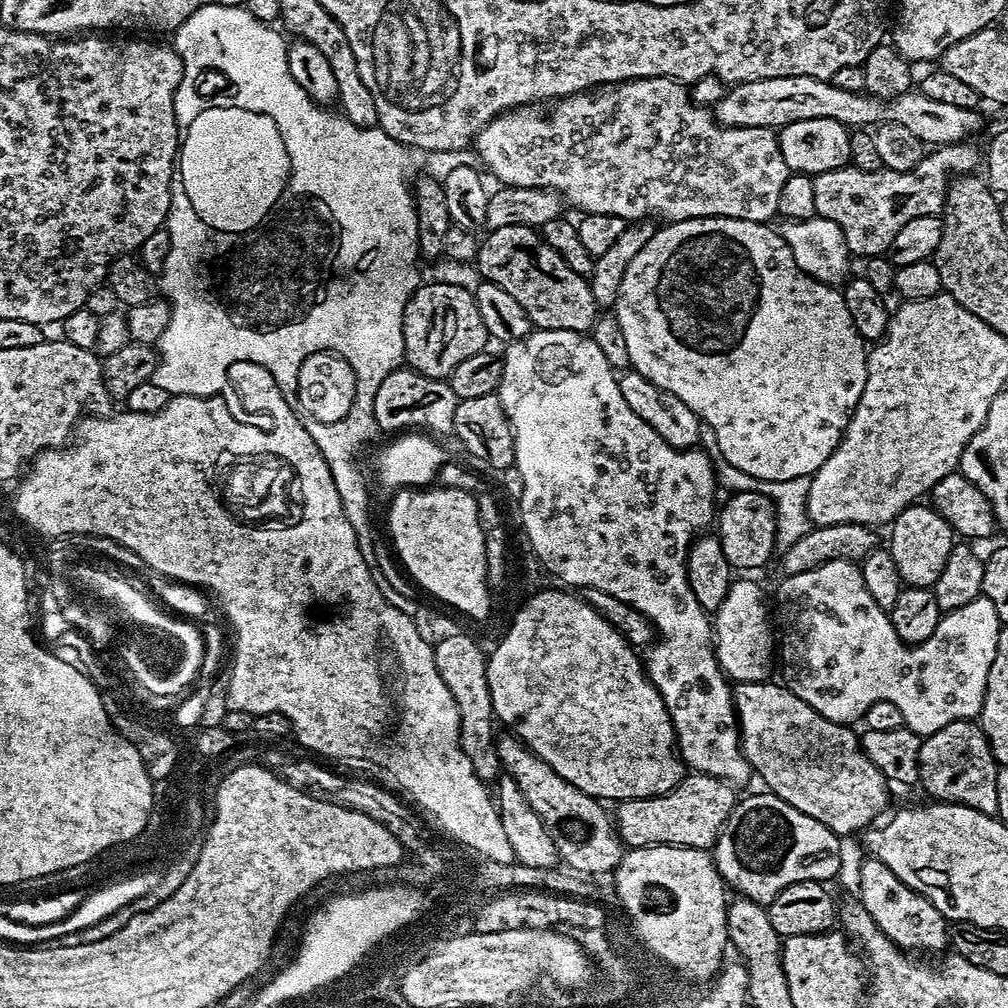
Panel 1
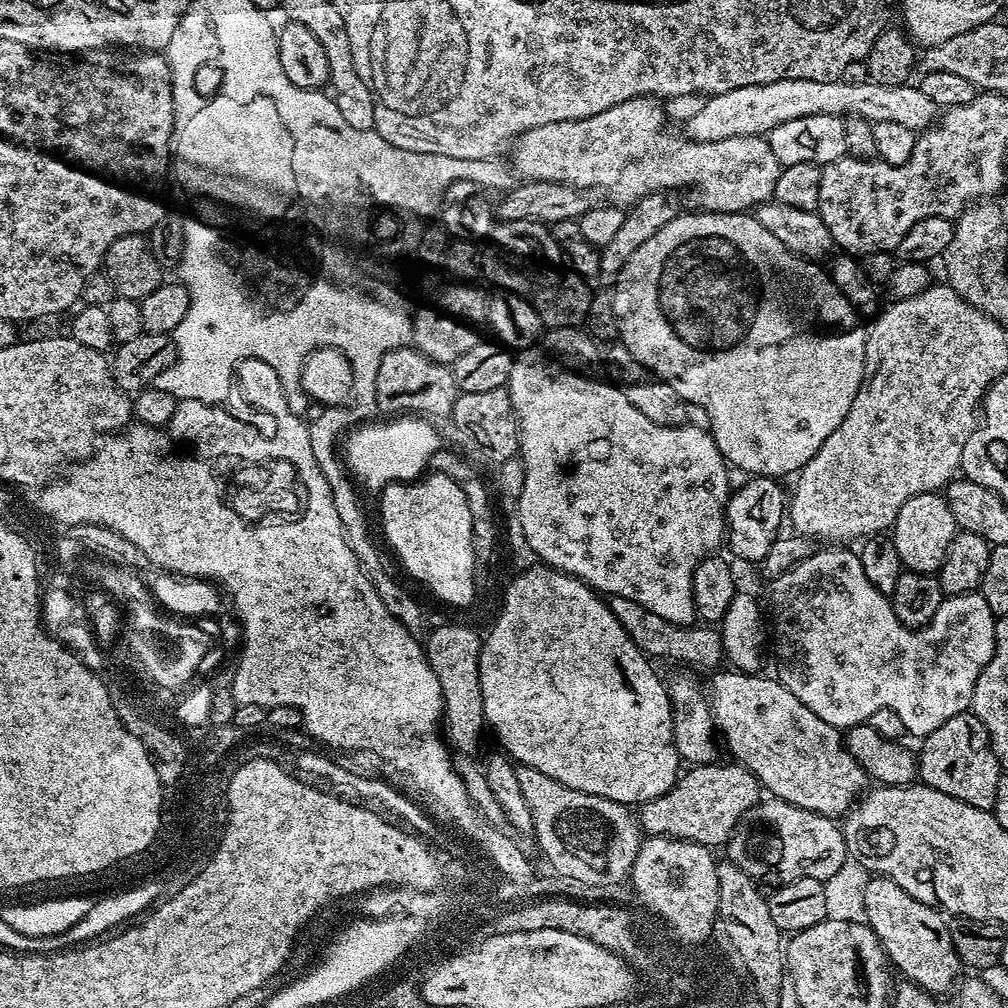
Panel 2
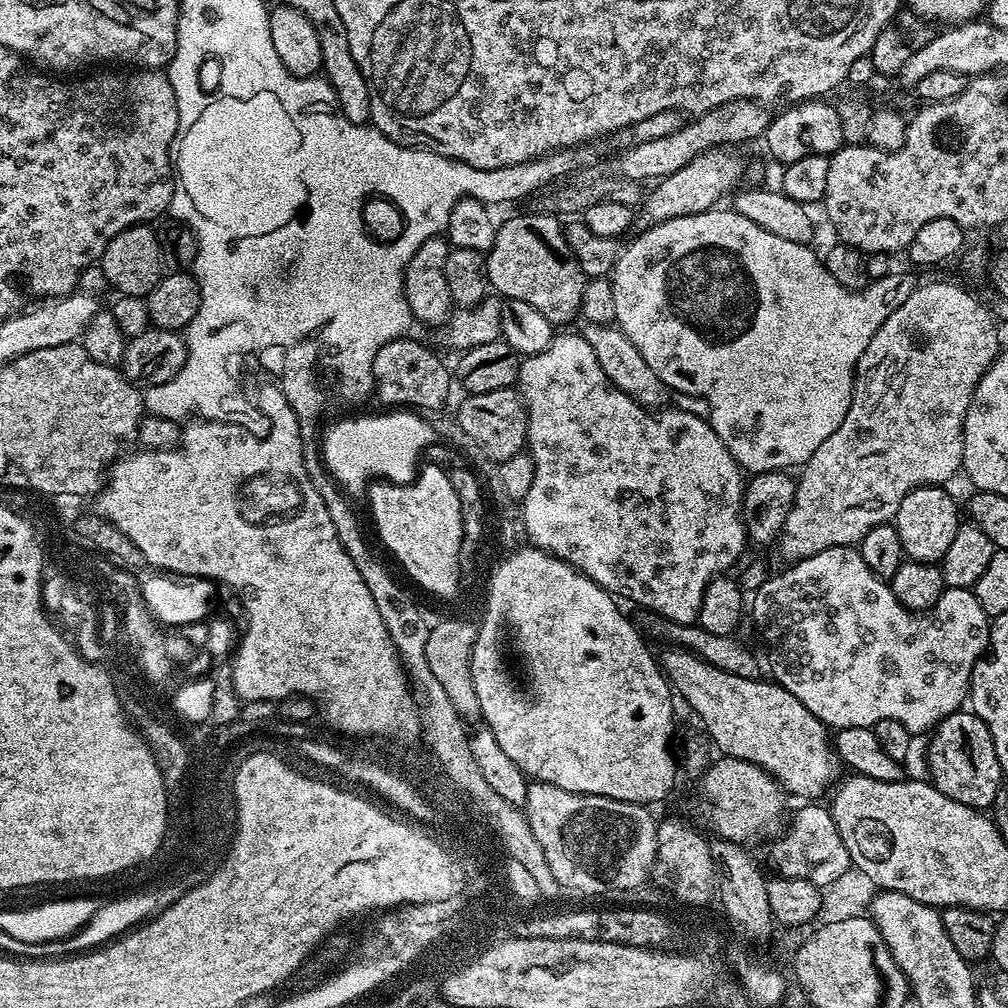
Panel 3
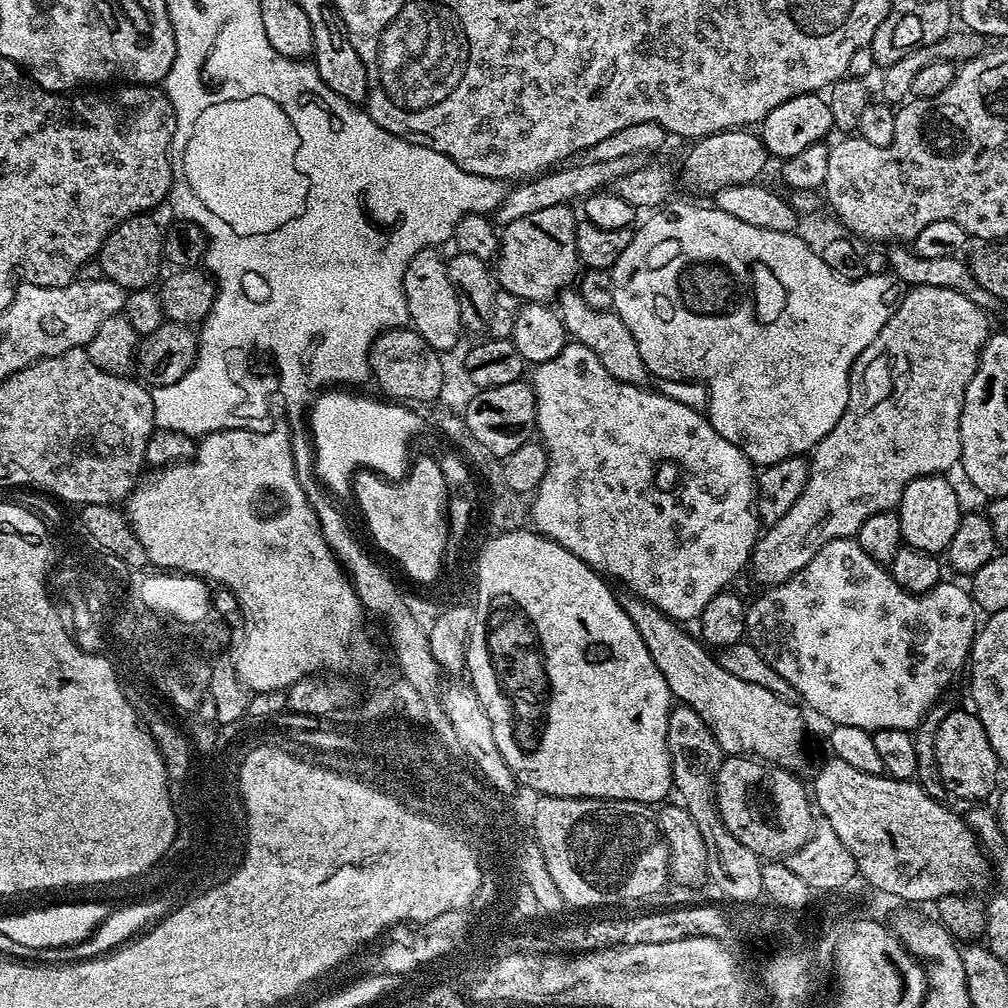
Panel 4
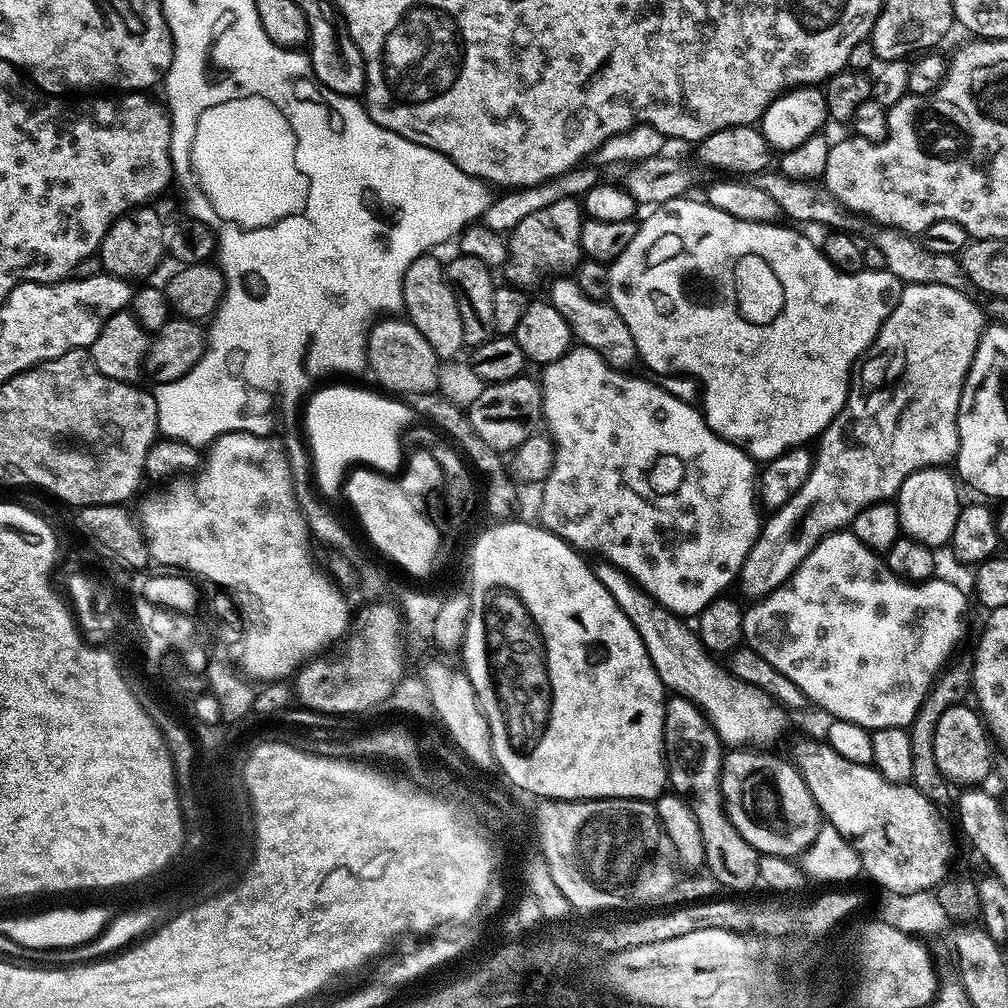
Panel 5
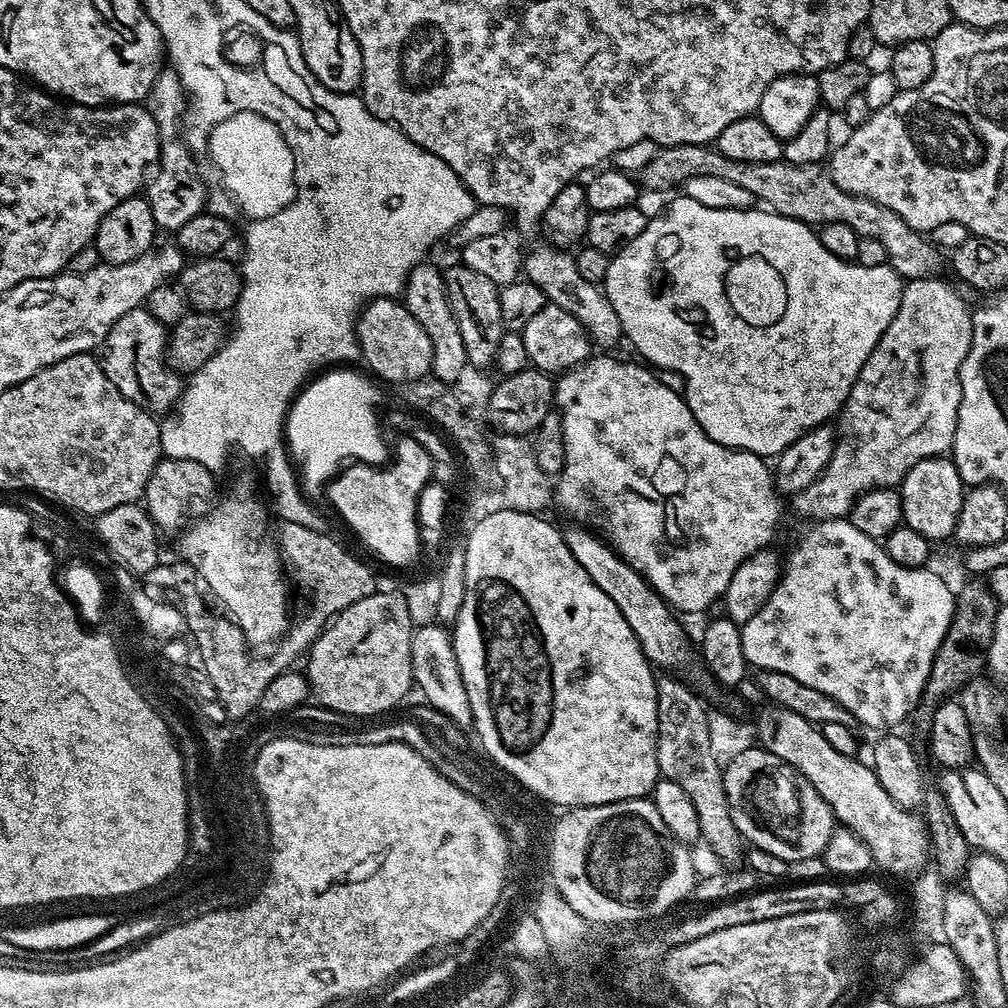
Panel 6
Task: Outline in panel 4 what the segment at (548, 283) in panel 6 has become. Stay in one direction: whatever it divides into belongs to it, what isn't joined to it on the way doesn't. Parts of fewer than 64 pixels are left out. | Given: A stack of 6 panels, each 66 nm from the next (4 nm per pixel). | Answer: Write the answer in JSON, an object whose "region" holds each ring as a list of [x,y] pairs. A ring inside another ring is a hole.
{"region":[[[565,290],[558,297],[558,311],[560,320],[564,323],[565,333],[575,343],[584,344],[590,350],[594,350],[598,362],[602,362],[602,366],[606,366],[608,373],[618,378],[618,382],[641,386],[649,383],[647,380],[650,380],[650,373],[646,362],[642,362],[638,342],[634,342],[634,334],[630,334],[626,322],[622,322],[615,310],[594,310],[594,306],[587,305],[580,297],[579,291]]]}

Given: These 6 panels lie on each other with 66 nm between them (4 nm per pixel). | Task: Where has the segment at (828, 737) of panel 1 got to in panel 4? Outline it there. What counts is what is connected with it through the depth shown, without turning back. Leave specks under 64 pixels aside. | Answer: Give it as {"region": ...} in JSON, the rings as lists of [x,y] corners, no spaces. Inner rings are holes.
{"region":[[[629,595],[627,599],[623,601],[626,614],[630,622],[634,622],[638,634],[642,634],[642,642],[646,642],[650,658],[654,658],[654,666],[658,666],[662,678],[666,678],[666,686],[683,707],[694,709],[702,718],[702,722],[710,726],[721,753],[728,756],[754,756],[780,768],[799,769],[799,764],[804,760],[803,754],[800,753],[804,748],[804,720],[793,701],[778,698],[770,694],[770,690],[762,690],[762,686],[750,686],[750,682],[734,678],[734,674],[726,674],[719,659],[693,633],[692,637],[690,633],[683,632],[680,629],[683,627],[672,617],[665,616],[653,604],[647,604],[638,596]]]}

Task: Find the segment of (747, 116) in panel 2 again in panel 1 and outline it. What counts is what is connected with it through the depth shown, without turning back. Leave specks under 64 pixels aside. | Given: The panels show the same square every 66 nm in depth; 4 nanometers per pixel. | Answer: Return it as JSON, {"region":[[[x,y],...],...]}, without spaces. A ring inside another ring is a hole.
{"region":[[[788,75],[786,78],[752,80],[733,85],[714,108],[714,115],[725,127],[762,126],[778,130],[790,122],[809,118],[830,118],[848,128],[868,128],[881,123],[905,126],[928,146],[963,143],[982,126],[977,109],[947,105],[927,98],[918,90],[883,100],[867,93],[839,90],[831,81],[813,76]]]}

